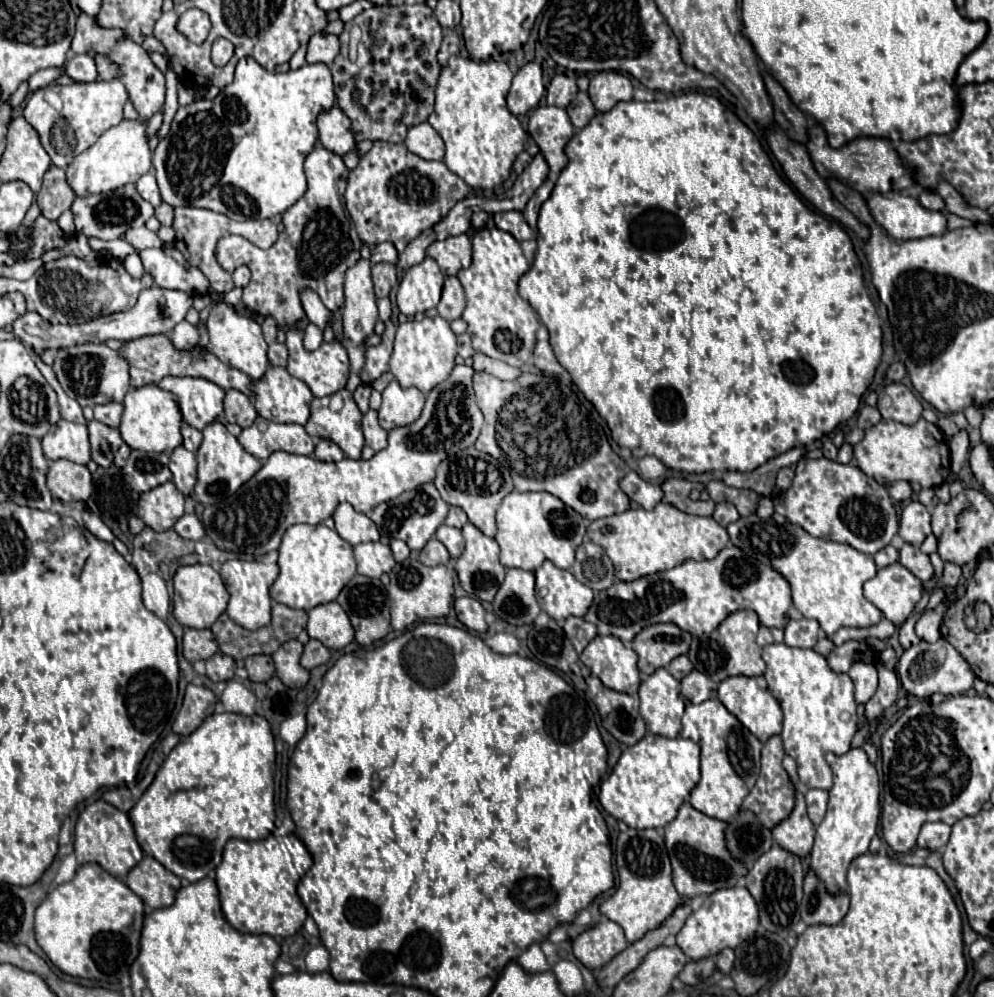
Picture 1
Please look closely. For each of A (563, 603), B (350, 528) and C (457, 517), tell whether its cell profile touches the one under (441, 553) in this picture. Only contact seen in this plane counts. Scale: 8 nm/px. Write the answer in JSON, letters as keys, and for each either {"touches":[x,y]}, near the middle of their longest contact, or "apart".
{"A":"apart","B":"apart","C":"apart"}

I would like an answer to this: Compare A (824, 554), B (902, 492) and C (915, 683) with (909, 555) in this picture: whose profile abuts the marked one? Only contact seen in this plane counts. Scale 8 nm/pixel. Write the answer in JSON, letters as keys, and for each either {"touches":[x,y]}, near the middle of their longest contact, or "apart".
{"A":"apart","B":"apart","C":"apart"}

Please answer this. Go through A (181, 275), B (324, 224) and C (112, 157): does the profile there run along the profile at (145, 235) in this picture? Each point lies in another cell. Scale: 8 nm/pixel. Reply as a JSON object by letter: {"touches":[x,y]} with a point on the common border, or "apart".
{"A":{"touches":[149,247]},"B":"apart","C":"apart"}

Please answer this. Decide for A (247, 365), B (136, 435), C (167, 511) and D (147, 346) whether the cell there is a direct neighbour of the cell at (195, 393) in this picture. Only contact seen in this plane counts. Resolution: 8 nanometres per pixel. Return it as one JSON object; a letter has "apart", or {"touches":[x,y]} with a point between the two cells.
{"A":"apart","B":{"touches":[177,399]},"C":"apart","D":{"touches":[194,376]}}

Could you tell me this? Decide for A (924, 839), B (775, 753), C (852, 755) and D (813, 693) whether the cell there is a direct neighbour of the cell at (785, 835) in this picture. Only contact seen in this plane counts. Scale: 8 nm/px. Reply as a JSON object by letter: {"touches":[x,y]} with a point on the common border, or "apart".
{"A":"apart","B":{"touches":[795,791]},"C":{"touches":[813,843]},"D":{"touches":[796,770]}}

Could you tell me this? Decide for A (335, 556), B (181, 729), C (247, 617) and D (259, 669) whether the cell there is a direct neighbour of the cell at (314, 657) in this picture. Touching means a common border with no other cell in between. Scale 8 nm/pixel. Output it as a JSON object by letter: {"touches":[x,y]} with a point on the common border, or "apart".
{"A":"apart","B":"apart","C":"apart","D":"apart"}

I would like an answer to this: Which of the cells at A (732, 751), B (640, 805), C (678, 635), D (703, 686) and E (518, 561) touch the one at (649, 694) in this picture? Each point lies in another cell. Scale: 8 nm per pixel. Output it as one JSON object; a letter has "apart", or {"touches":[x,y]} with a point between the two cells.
{"A":{"touches":[681,718]},"B":{"touches":[662,736]},"C":{"touches":[654,671]},"D":{"touches":[682,691]},"E":"apart"}

